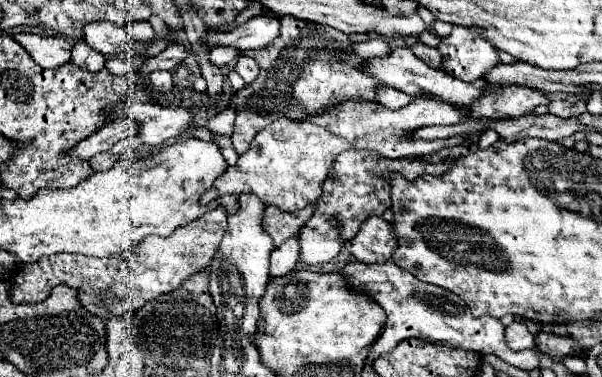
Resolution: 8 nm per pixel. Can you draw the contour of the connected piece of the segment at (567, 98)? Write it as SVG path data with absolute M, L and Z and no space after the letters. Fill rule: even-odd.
M555 93L553 103L549 103L549 113L555 113L557 117L573 117L585 113L585 101L571 93Z

